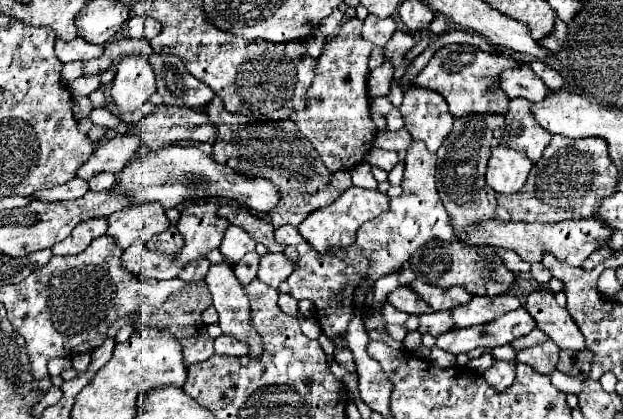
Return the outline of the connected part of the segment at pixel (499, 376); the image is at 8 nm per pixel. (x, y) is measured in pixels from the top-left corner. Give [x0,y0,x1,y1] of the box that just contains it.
[483,360,515,390]

